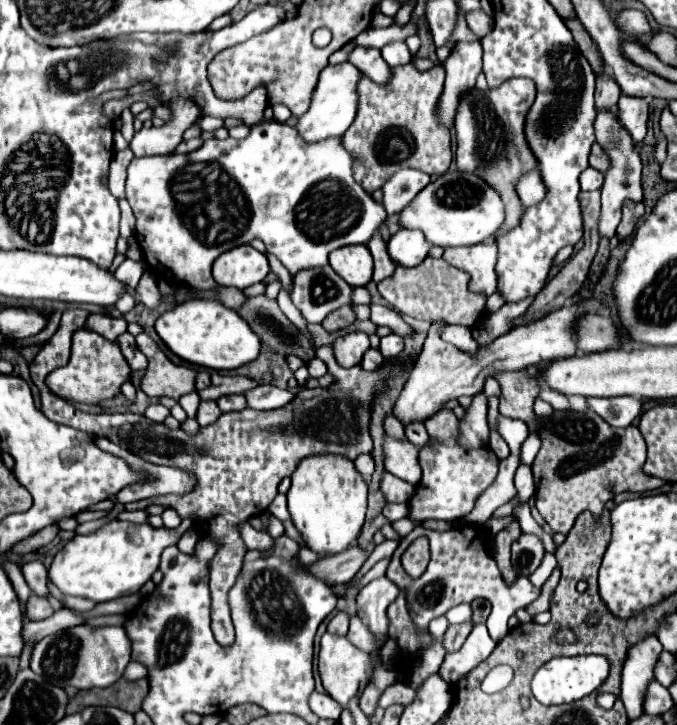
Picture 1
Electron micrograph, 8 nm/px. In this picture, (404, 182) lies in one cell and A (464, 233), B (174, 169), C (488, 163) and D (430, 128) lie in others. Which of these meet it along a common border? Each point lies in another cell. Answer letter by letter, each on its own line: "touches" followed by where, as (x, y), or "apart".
A: touches (415, 196)
B: touches (384, 207)
C: apart
D: touches (408, 168)

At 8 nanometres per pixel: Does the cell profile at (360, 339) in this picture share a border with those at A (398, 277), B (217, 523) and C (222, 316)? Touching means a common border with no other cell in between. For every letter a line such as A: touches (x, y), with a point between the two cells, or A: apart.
A: apart
B: touches (340, 363)
C: apart

